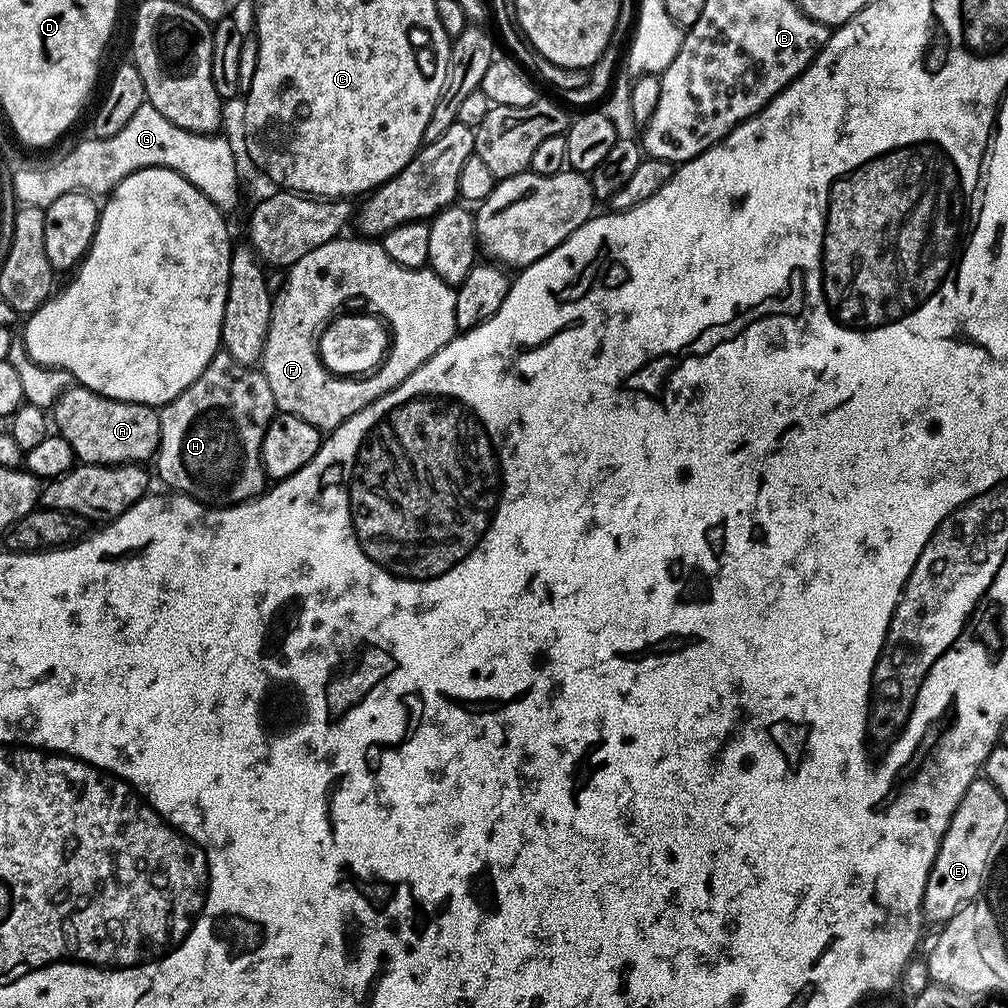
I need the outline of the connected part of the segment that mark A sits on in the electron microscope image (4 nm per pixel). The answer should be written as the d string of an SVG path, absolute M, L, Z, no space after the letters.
M73 386L61 393L50 408L50 420L59 436L70 442L81 464L144 464L155 457L160 446L160 418L153 405L106 398L88 388Z

